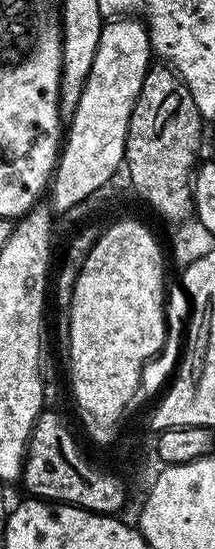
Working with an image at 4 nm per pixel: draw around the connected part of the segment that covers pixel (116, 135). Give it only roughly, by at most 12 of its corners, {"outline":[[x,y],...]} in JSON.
{"outline":[[139,17],[105,21],[50,183],[53,211],[121,173],[153,58]]}

